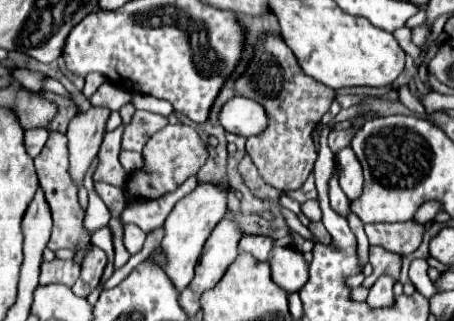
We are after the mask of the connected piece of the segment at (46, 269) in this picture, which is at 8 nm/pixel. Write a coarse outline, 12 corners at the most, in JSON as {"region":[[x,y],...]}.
{"region":[[73,259],[41,265],[39,285],[71,287],[81,273]]}

